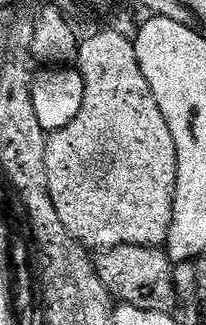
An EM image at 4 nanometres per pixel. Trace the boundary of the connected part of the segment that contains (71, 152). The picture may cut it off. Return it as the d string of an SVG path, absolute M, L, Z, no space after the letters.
M103 31L100 35L84 38L79 44L77 70L85 81L85 101L81 101L81 113L65 125L65 129L57 129L47 136L45 149L45 173L49 181L49 197L57 208L57 217L61 217L61 225L69 229L69 233L80 245L88 249L106 249L117 245L141 245L142 247L163 247L167 241L169 225L173 221L173 201L177 185L177 145L173 145L173 133L149 89L149 81L145 81L145 73L141 73L141 65L137 61L134 42L126 39L119 31Z

